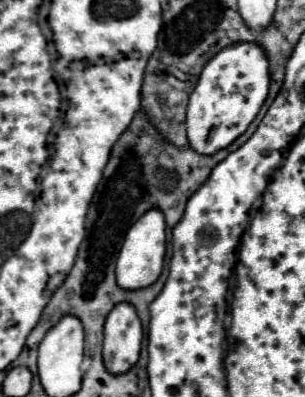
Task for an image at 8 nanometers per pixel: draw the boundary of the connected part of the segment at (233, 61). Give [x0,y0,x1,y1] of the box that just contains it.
[185,42,269,156]

